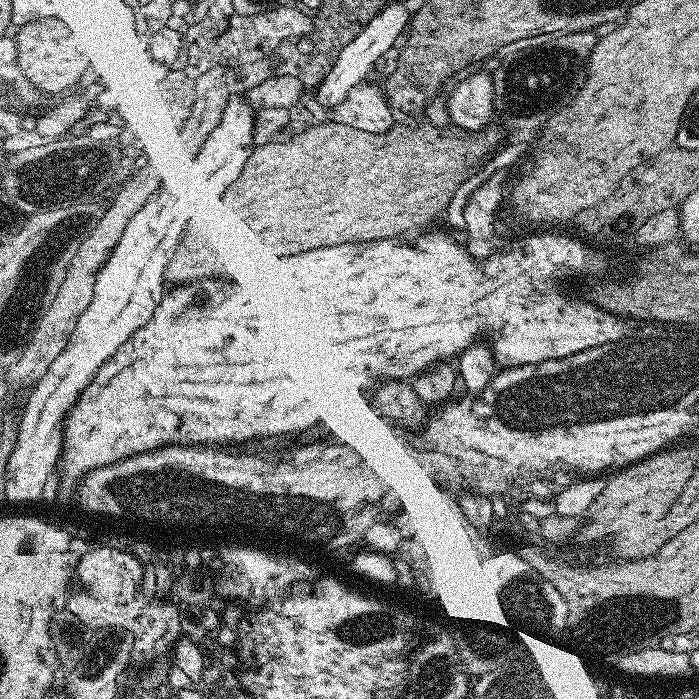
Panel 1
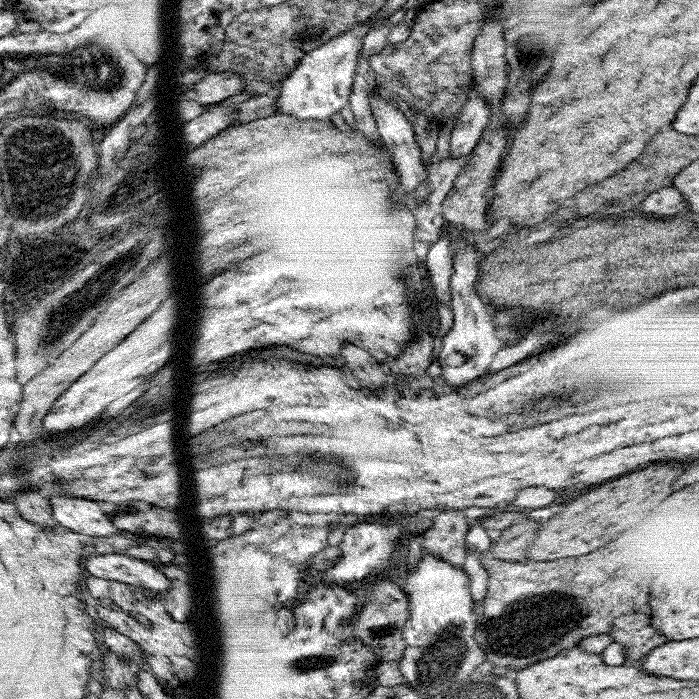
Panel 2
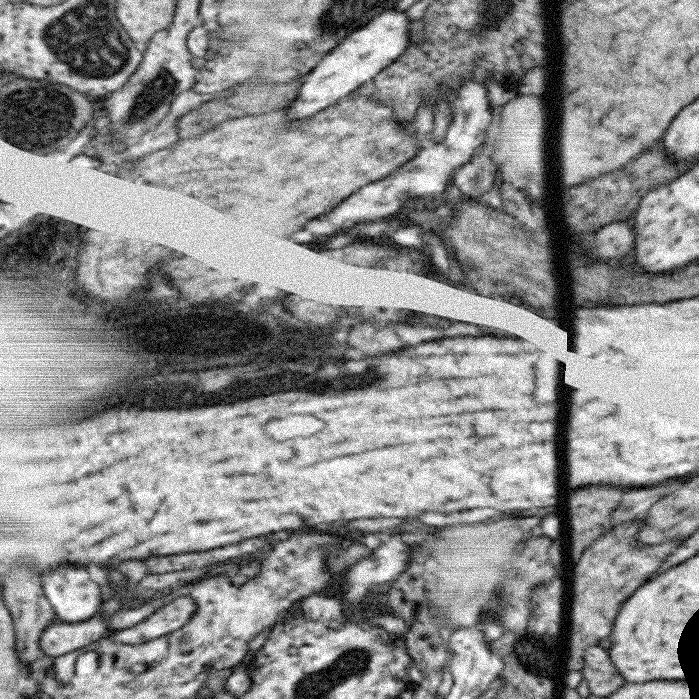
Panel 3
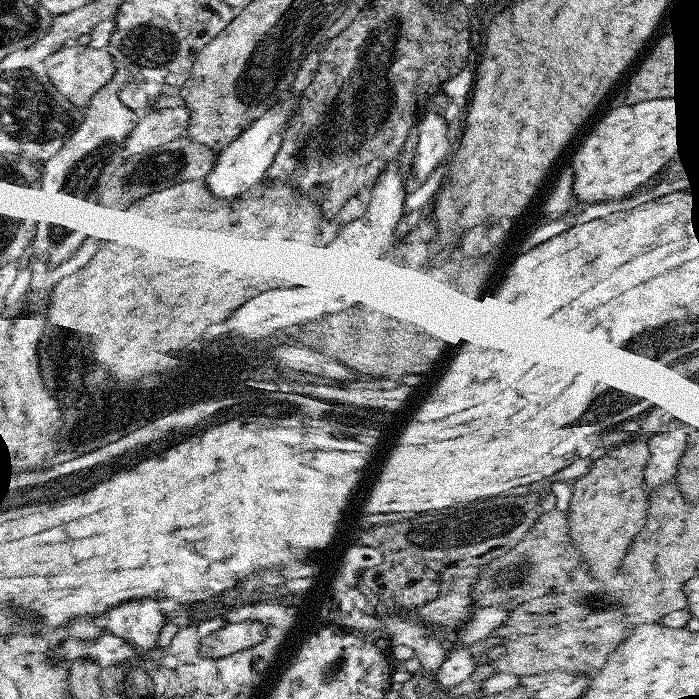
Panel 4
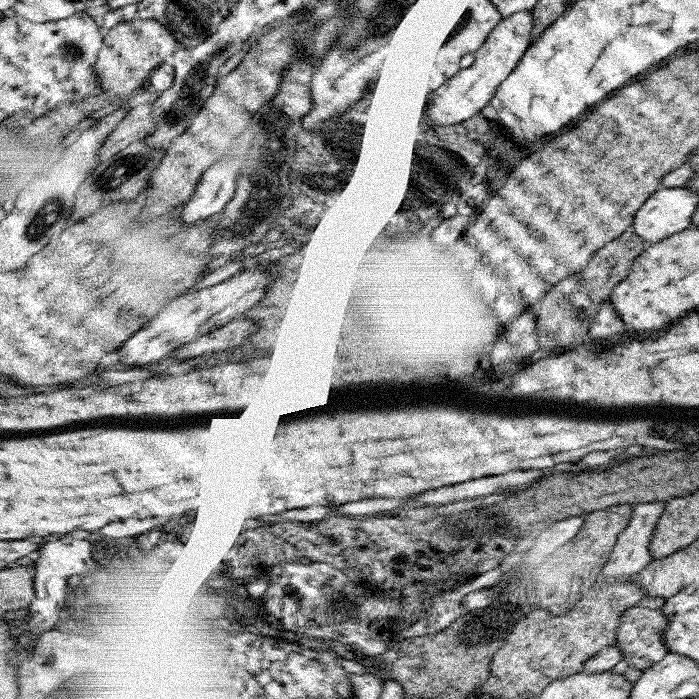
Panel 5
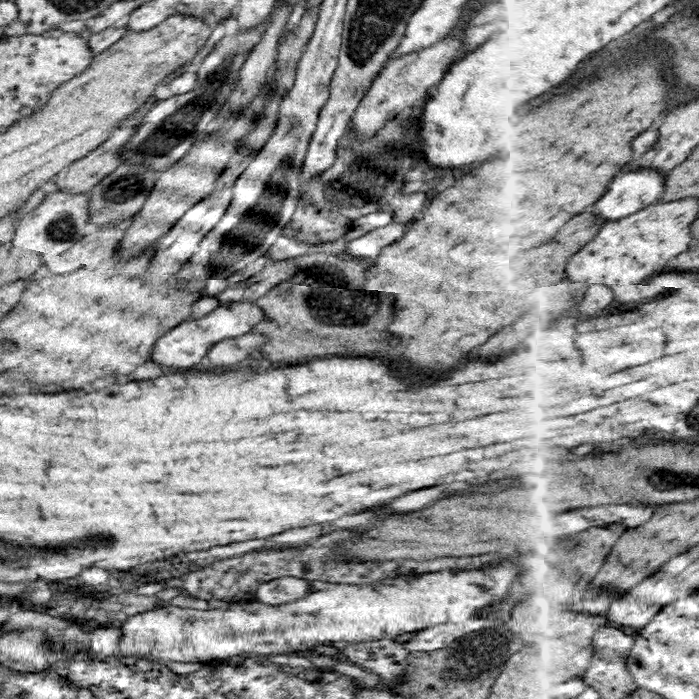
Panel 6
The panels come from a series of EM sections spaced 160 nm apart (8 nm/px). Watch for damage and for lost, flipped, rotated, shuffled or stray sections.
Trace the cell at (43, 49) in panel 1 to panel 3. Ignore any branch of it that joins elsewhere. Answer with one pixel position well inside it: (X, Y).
(148, 9)

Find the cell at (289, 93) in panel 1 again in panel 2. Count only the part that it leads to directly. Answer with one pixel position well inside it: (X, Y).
(216, 87)

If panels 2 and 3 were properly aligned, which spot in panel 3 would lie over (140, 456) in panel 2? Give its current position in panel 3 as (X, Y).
(127, 477)

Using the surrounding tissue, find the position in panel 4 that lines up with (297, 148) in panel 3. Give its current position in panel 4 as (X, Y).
(252, 203)

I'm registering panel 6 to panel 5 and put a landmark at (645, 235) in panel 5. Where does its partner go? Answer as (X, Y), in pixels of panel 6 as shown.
(621, 198)

